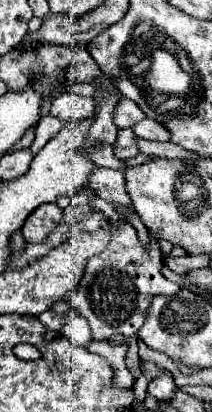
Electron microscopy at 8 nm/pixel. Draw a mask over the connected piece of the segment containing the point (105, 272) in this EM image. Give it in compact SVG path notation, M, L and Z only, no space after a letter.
M94 211L88 219L80 223L80 229L72 231L70 235L78 231L90 233L96 229L108 229L112 235L112 241L100 255L94 255L88 261L78 289L68 293L66 301L72 307L76 307L82 317L88 319L96 341L108 339L112 335L126 335L126 337L136 335L144 323L144 317L150 309L152 299L156 295L174 295L180 287L164 279L160 273L162 253L160 253L158 241L152 239L148 247L142 247L142 243L138 241L136 229L126 221L118 221L116 225L112 225L102 213Z

